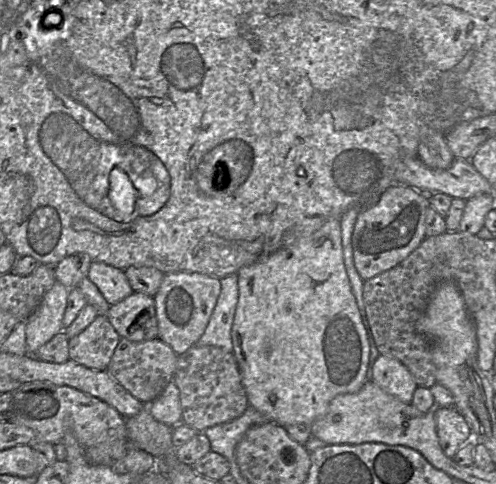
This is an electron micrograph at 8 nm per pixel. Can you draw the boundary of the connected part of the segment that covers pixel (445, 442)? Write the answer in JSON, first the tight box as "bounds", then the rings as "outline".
{"bounds":[433,407,473,459],"outline":[[[435,407],[433,414],[440,447],[452,459],[460,447],[473,440],[472,431],[455,407]]]}

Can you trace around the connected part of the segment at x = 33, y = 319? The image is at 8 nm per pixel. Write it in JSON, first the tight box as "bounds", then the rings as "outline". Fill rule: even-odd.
{"bounds":[23,281,69,355],"outline":[[[56,281],[45,293],[36,310],[23,321],[28,355],[35,353],[63,330],[68,294],[69,289]]]}

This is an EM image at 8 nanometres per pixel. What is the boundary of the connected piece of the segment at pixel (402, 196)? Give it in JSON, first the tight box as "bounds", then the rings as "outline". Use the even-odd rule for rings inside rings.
{"bounds":[352,185,430,281],"outline":[[[392,185],[372,206],[358,213],[352,247],[355,267],[366,281],[390,270],[407,258],[424,240],[426,212],[430,206],[422,191],[404,185]]]}

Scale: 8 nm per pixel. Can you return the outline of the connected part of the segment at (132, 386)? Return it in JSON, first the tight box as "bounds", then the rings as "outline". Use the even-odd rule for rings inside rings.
{"bounds":[107,338,178,405],"outline":[[[120,338],[107,367],[107,372],[132,396],[148,405],[171,381],[173,382],[177,360],[178,355],[173,349],[158,338],[143,342]]]}

